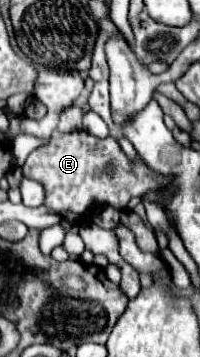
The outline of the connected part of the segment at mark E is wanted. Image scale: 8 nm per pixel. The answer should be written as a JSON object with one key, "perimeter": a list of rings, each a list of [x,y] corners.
{"perimeter":[[[74,130],[70,134],[54,132],[50,144],[30,152],[26,162],[22,164],[22,174],[44,186],[44,206],[74,222],[84,220],[86,212],[94,206],[110,204],[116,208],[126,208],[130,198],[142,196],[150,190],[158,190],[172,182],[172,176],[154,174],[154,170],[150,170],[140,156],[130,160],[120,150],[114,138],[108,136],[106,140],[100,140],[84,130]]]}

